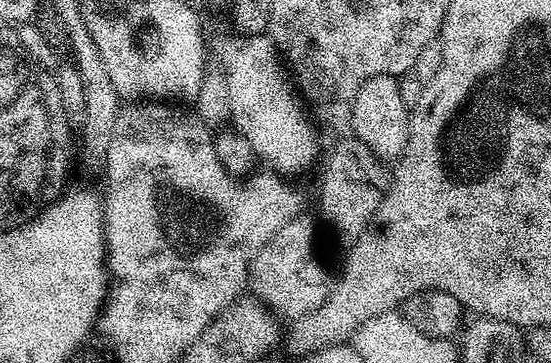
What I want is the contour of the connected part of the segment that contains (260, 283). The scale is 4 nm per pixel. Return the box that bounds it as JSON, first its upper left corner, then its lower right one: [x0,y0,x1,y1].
[248,217,330,319]

